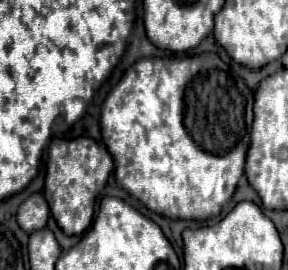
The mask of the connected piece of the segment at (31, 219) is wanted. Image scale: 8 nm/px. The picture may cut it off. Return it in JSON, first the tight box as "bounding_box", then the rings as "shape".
{"bounding_box":[17,193,49,233],"shape":[[[33,193],[31,197],[27,197],[17,211],[17,223],[27,233],[43,229],[47,225],[47,219],[49,219],[49,205],[45,203],[43,193]]]}

